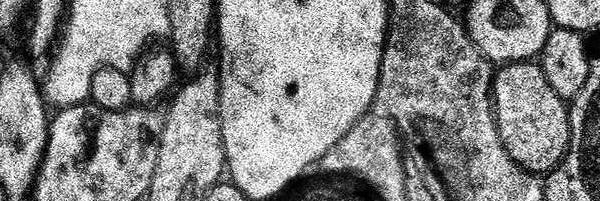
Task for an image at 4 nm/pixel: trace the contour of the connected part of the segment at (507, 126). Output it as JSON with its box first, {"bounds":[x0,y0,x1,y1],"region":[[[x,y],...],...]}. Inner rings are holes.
{"bounds":[493,61,573,175],"region":[[[530,61],[528,63],[506,63],[493,76],[493,108],[497,114],[497,124],[499,125],[499,137],[503,137],[503,145],[507,149],[507,153],[511,158],[521,166],[525,171],[529,171],[536,175],[548,175],[555,170],[563,160],[565,154],[569,151],[569,142],[573,134],[571,133],[571,121],[569,120],[570,104],[566,100],[559,97],[559,93],[555,93],[555,89],[551,89],[551,81],[547,81],[547,77],[543,73],[540,62]]]}

